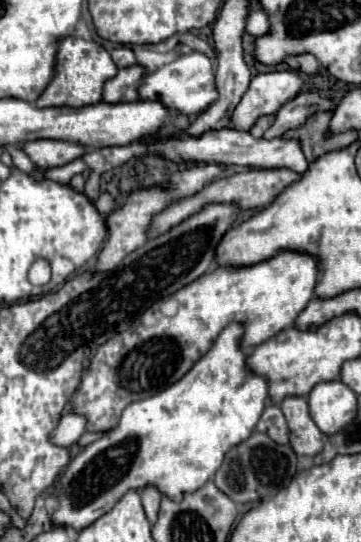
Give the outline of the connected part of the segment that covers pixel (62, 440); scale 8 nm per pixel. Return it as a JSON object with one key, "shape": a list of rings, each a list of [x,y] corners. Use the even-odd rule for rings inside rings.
{"shape":[[[65,414],[59,420],[57,428],[49,434],[49,440],[55,446],[69,448],[69,446],[73,446],[79,440],[81,434],[85,434],[85,418],[77,416],[77,414]]]}

